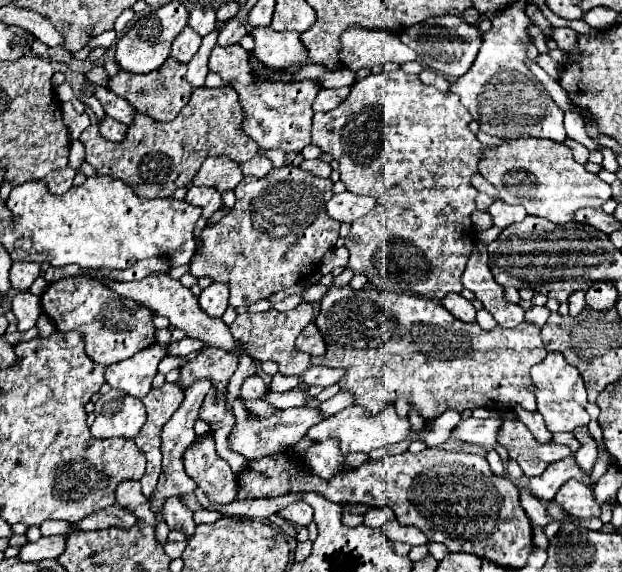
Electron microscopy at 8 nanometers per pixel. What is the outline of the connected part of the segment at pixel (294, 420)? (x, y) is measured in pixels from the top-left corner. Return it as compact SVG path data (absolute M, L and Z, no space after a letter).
M236 399L234 407L236 407L236 423L228 435L228 445L232 451L246 457L246 461L256 461L256 459L280 453L284 449L290 449L306 435L306 429L310 429L310 425L314 425L322 419L318 415L318 411L310 409L310 407L284 409L284 411L276 411L270 417L250 417L250 413L244 409L240 399Z

